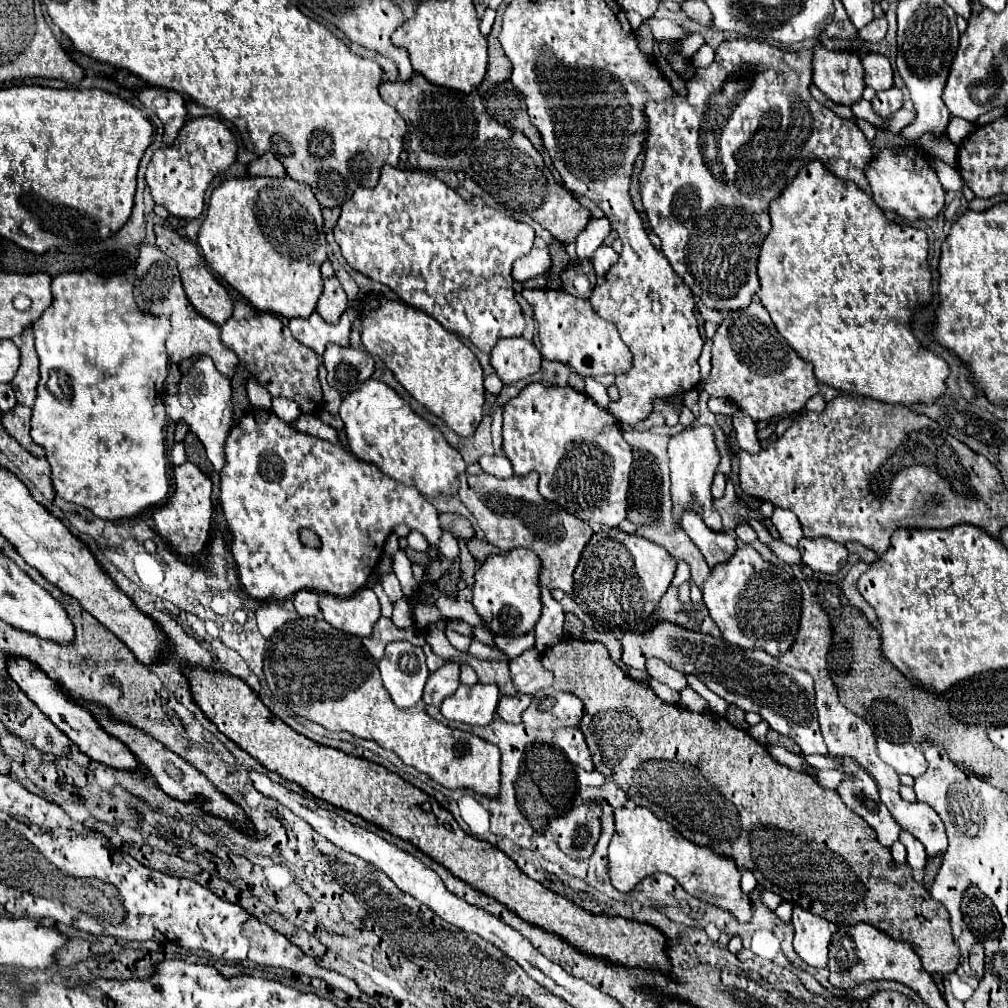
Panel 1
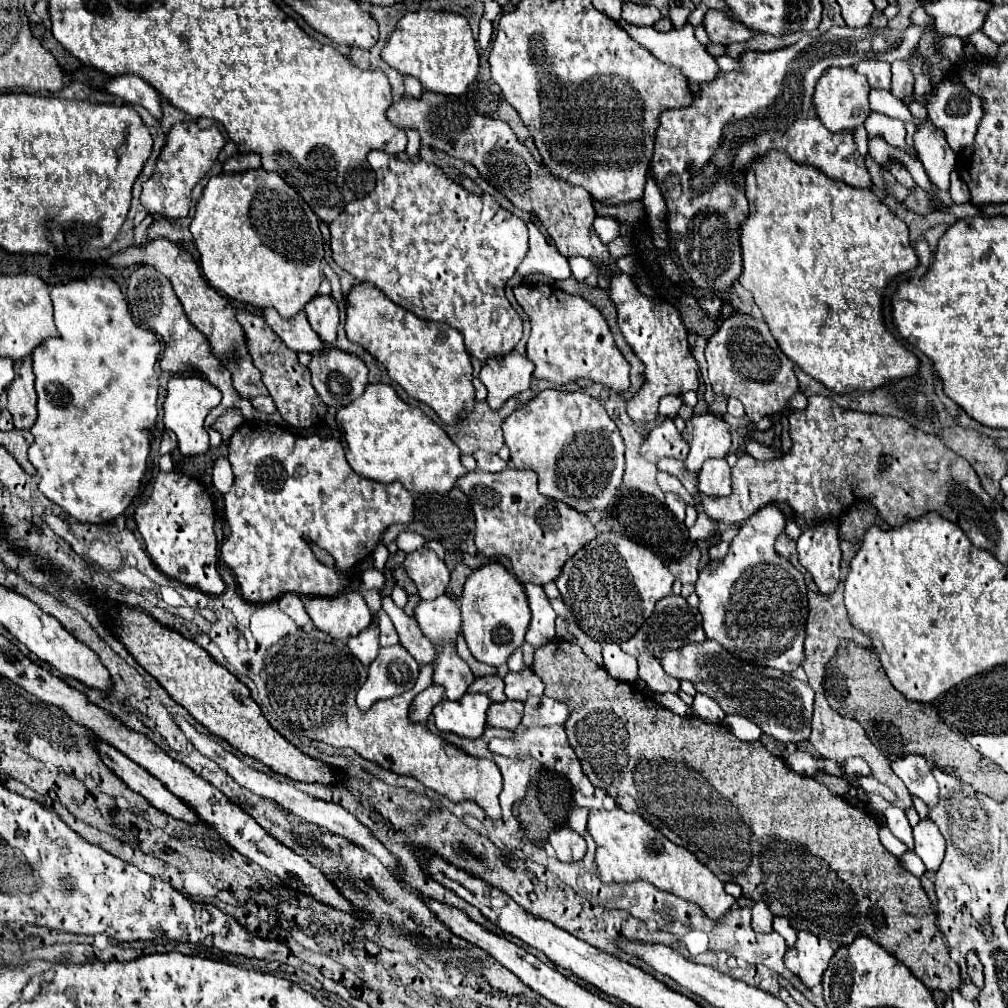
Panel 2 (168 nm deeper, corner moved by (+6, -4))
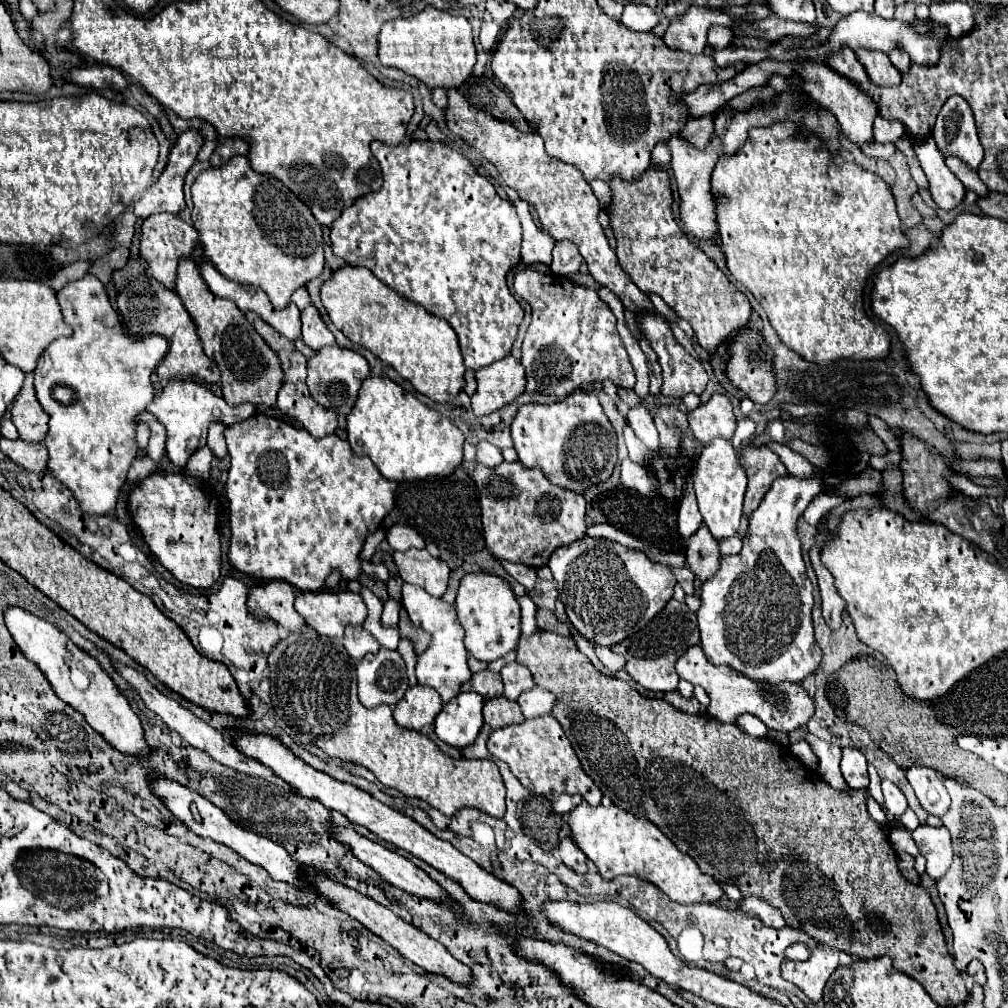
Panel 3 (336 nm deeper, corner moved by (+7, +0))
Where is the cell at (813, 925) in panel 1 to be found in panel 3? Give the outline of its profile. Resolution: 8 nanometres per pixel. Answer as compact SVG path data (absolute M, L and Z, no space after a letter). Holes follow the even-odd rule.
M818 944L810 950L810 958L806 962L784 960L782 976L796 984L812 1002L822 998L822 990L834 968L838 966L838 954L834 948Z

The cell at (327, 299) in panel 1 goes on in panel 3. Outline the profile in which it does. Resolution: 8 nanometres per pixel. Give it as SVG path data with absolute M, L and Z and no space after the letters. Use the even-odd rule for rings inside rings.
M308 306L302 310L302 340L312 350L320 350L324 346L336 344L332 332L326 328L316 306Z

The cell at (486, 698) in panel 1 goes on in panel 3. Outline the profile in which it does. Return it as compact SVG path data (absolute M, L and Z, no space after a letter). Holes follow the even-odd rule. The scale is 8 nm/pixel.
M460 692L442 706L434 720L436 736L450 746L466 746L476 740L482 728L484 698L478 692Z

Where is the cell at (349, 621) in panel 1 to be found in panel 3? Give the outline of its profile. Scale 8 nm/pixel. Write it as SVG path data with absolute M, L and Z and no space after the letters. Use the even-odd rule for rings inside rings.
M296 590L294 608L304 616L306 624L320 636L340 638L344 628L364 624L366 604L360 594L350 590L320 590L320 592L300 592Z

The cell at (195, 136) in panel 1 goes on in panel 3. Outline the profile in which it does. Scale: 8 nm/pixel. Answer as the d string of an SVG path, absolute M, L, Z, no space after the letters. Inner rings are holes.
M186 130L178 136L178 140L172 144L172 150L170 150L170 158L168 158L168 164L164 168L164 172L160 174L160 178L156 180L154 186L150 186L144 196L134 204L134 212L136 216L140 218L148 218L150 214L158 214L158 212L172 212L172 214L178 214L186 208L184 204L184 192L182 192L182 184L184 184L184 176L186 172L194 166L196 162L196 156L200 152L204 144L204 136L200 130Z

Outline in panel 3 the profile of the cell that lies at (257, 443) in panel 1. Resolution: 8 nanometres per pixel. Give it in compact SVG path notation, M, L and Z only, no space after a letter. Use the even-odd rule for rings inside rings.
M254 414L244 422L232 424L226 430L226 444L232 462L226 482L232 532L228 562L258 582L284 580L298 590L310 592L324 590L326 578L336 568L342 570L346 580L358 580L362 574L358 554L370 534L364 518L378 518L380 526L384 516L394 508L394 490L398 484L382 478L370 458L358 458L344 438L336 434L314 438L304 428L294 428L264 414Z

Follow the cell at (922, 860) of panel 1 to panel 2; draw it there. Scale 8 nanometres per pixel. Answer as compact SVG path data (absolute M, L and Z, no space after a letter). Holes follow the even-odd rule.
M889 806L885 810L885 824L901 842L905 842L909 846L909 850L913 850L913 834L911 834L911 826L905 816L905 810L901 810L897 806Z

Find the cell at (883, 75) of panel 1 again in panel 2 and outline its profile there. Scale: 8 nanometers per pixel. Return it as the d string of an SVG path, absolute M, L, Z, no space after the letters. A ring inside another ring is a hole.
M865 60L855 66L859 74L865 74L871 88L891 88L891 66L887 62L877 62L877 60Z

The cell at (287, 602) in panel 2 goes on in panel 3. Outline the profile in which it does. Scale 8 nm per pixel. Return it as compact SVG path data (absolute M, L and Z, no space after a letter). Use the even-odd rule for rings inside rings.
M270 582L252 586L248 606L258 618L272 618L288 632L296 632L304 622L294 610L294 588L286 582Z

